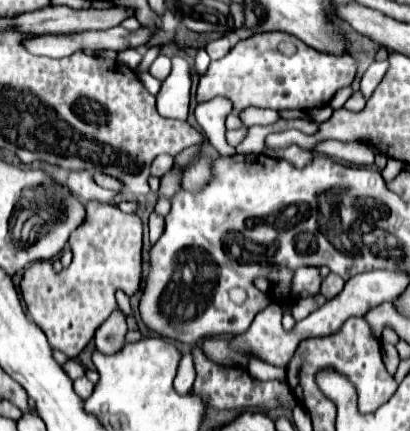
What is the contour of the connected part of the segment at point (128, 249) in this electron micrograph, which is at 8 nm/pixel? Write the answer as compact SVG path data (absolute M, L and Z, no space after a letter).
M89 202L87 204L87 220L71 234L69 246L73 248L73 262L69 268L59 274L53 270L51 262L35 262L31 264L21 280L21 296L27 304L27 312L33 322L41 322L41 330L45 332L49 344L55 350L61 350L69 358L79 356L79 352L93 338L97 326L109 318L113 310L117 310L115 290L123 290L129 296L139 290L141 282L141 238L143 228L141 220L133 214L123 214L117 206Z

